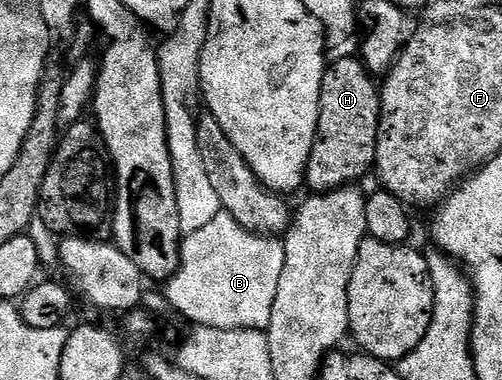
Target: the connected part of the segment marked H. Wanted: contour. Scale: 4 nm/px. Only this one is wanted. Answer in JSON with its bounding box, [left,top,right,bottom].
[305,57,381,194]

